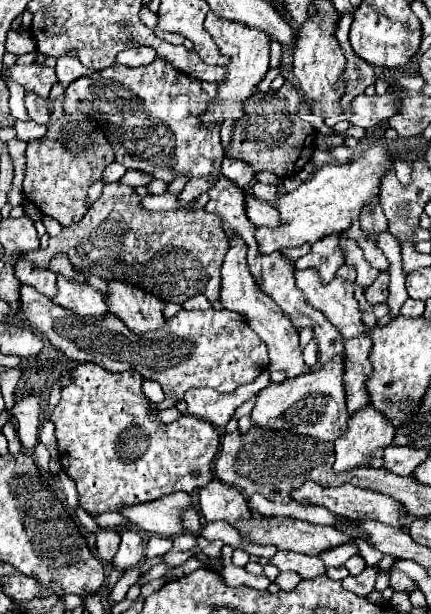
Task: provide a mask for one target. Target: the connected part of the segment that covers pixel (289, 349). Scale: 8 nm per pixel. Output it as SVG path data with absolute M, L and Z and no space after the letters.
M238 237L230 239L230 249L224 257L220 303L224 309L244 315L248 319L248 325L252 327L252 331L266 343L268 353L270 353L268 371L282 369L282 371L286 371L286 377L308 373L306 363L302 361L302 349L298 345L298 331L294 331L290 319L282 313L282 309L268 295L262 295L262 291L258 291L258 287L248 271L248 265L246 265L246 243L242 243L242 239L238 239Z

